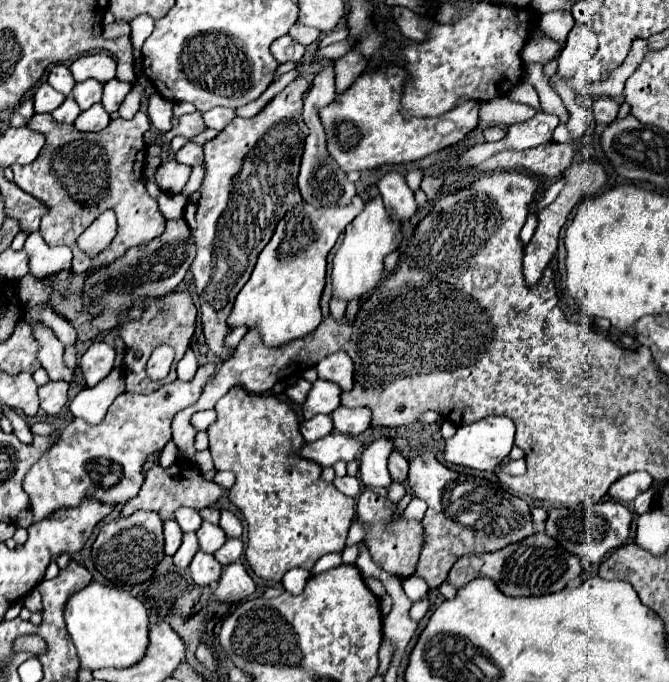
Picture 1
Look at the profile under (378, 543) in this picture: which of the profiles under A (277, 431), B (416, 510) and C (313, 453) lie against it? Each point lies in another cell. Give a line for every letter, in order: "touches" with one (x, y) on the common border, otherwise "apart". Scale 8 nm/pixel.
A: touches (355, 509)
B: touches (414, 519)
C: apart

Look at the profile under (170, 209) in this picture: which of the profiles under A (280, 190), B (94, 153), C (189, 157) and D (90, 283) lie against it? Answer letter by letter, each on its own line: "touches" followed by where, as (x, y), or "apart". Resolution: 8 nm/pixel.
A: touches (184, 208)
B: touches (159, 210)
C: apart
D: touches (174, 219)

